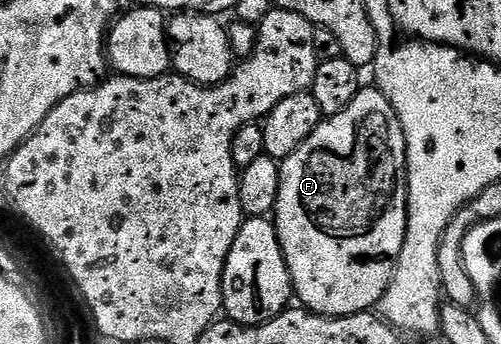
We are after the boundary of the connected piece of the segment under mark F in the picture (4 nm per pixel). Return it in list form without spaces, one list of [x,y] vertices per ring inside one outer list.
[[[365,85],[347,109],[322,118],[315,133],[281,163],[275,222],[301,307],[315,314],[340,316],[372,312],[380,304],[393,282],[409,225],[406,161],[405,134],[397,111],[380,89]]]

